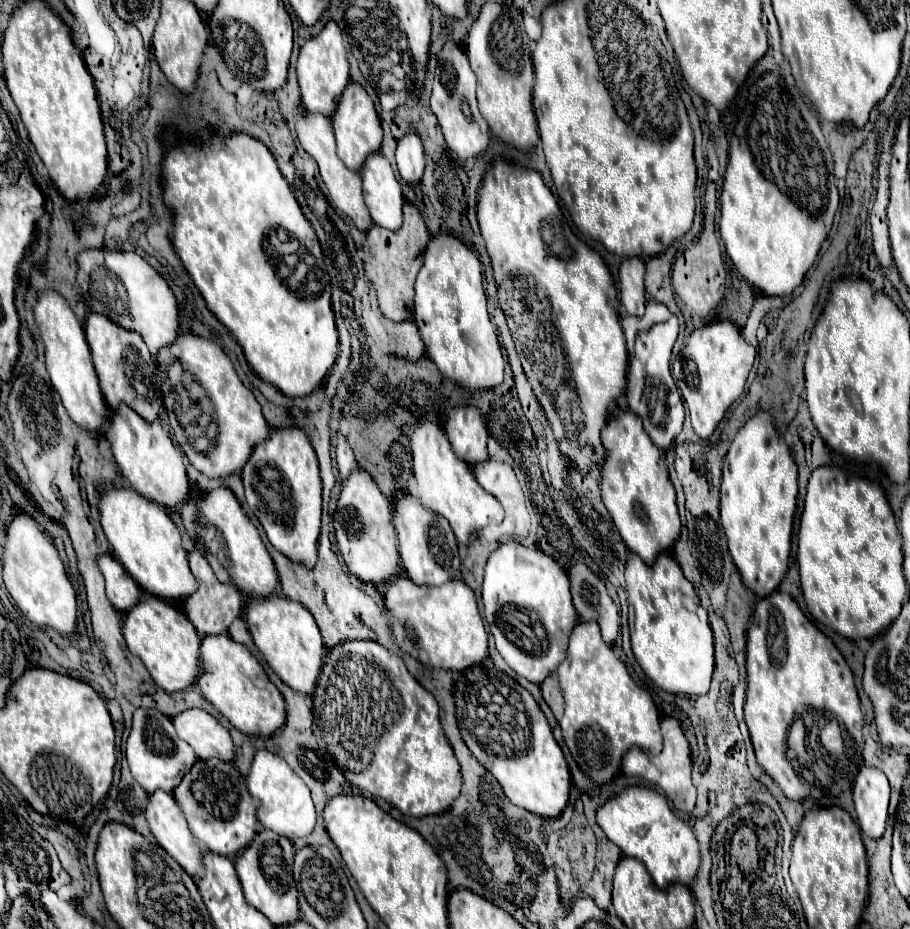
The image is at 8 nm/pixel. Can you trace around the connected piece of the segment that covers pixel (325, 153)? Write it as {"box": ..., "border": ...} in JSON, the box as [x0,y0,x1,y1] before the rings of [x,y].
{"box":[297,106,373,232],"border":[[[299,106],[299,114],[297,114],[297,134],[299,134],[299,142],[301,146],[315,158],[315,162],[319,164],[319,172],[321,172],[321,178],[333,198],[333,204],[343,210],[353,222],[355,226],[361,230],[361,232],[367,232],[373,224],[373,220],[369,218],[369,210],[363,202],[363,196],[361,196],[361,176],[359,172],[353,172],[349,170],[341,158],[337,156],[335,152],[335,136],[333,136],[333,128],[331,128],[331,118],[327,116],[321,116],[321,114],[307,114],[303,110],[303,106]]]}

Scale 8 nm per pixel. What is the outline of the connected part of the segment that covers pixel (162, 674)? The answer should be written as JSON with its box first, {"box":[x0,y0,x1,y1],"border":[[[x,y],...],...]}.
{"box":[123,596,201,692],"border":[[[145,596],[137,606],[133,606],[123,620],[123,636],[127,640],[129,650],[139,656],[149,670],[151,678],[165,692],[181,692],[193,686],[201,674],[201,652],[199,652],[199,636],[189,618],[179,612],[169,602]]]}

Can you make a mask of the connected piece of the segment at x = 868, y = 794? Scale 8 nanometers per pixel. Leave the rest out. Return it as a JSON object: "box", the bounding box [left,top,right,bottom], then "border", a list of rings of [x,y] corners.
{"box":[852,766,889,840],"border":[[[862,766],[853,782],[852,791],[856,821],[863,834],[875,840],[881,838],[889,808],[889,782],[885,774],[873,766]]]}

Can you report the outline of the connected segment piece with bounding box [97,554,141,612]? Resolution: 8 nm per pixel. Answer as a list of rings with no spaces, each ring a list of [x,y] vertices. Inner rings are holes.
[[[111,554],[101,556],[97,560],[97,564],[99,564],[99,570],[103,572],[105,582],[107,582],[107,598],[119,612],[129,610],[129,606],[139,602],[141,588]]]

